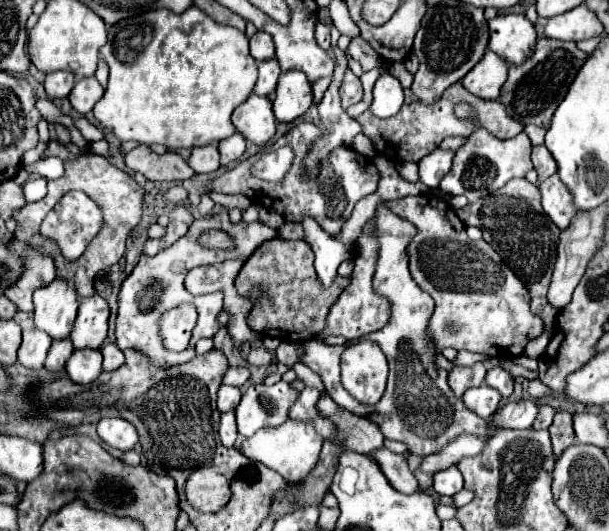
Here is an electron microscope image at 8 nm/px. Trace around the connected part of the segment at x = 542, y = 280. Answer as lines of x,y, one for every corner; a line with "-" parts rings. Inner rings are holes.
512,179
508,185
498,189
496,193
470,203
456,211
464,225
474,225
484,231
484,241
488,241
504,259
504,263
524,281
532,295
532,311
544,319
544,333
532,339
526,345
526,355
538,359
544,353
552,333
556,331
556,317
558,311
548,303
546,293
550,287
552,277
552,259
556,263
556,247
560,241
560,229
552,223
552,219
544,213
540,205
540,191
526,179

